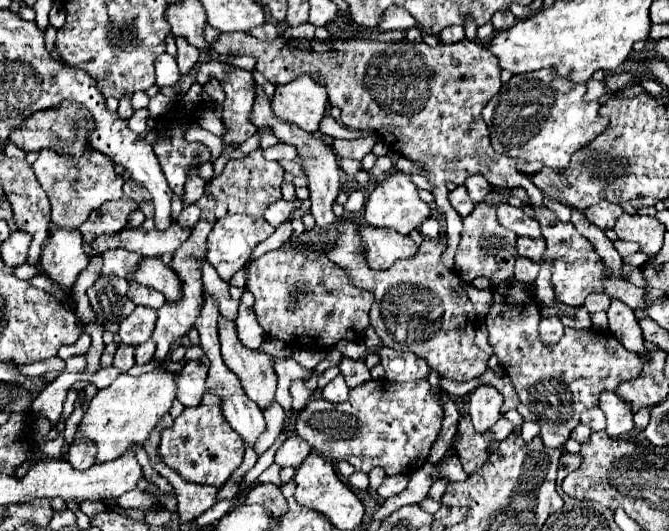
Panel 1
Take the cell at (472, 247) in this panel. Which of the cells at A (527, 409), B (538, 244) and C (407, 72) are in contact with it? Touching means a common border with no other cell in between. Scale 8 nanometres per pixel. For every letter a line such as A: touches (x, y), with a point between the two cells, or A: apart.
A: touches (502, 281)
B: touches (515, 245)
C: touches (458, 243)

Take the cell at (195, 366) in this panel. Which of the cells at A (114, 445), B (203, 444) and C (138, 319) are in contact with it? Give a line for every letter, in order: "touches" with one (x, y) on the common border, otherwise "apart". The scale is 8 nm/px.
A: touches (176, 385)
B: touches (200, 402)
C: apart

